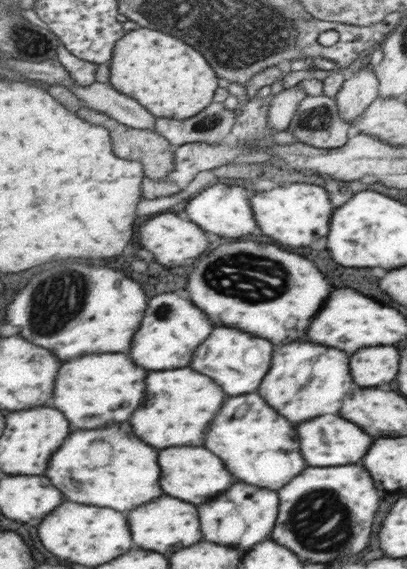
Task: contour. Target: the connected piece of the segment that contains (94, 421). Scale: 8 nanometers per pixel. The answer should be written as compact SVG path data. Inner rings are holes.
M91 354L91 356L75 358L71 362L65 362L59 372L53 406L65 412L65 416L71 420L73 430L75 428L101 428L101 426L111 426L117 422L127 422L145 398L145 390L147 390L145 378L147 378L147 370L137 366L133 358L127 354Z

